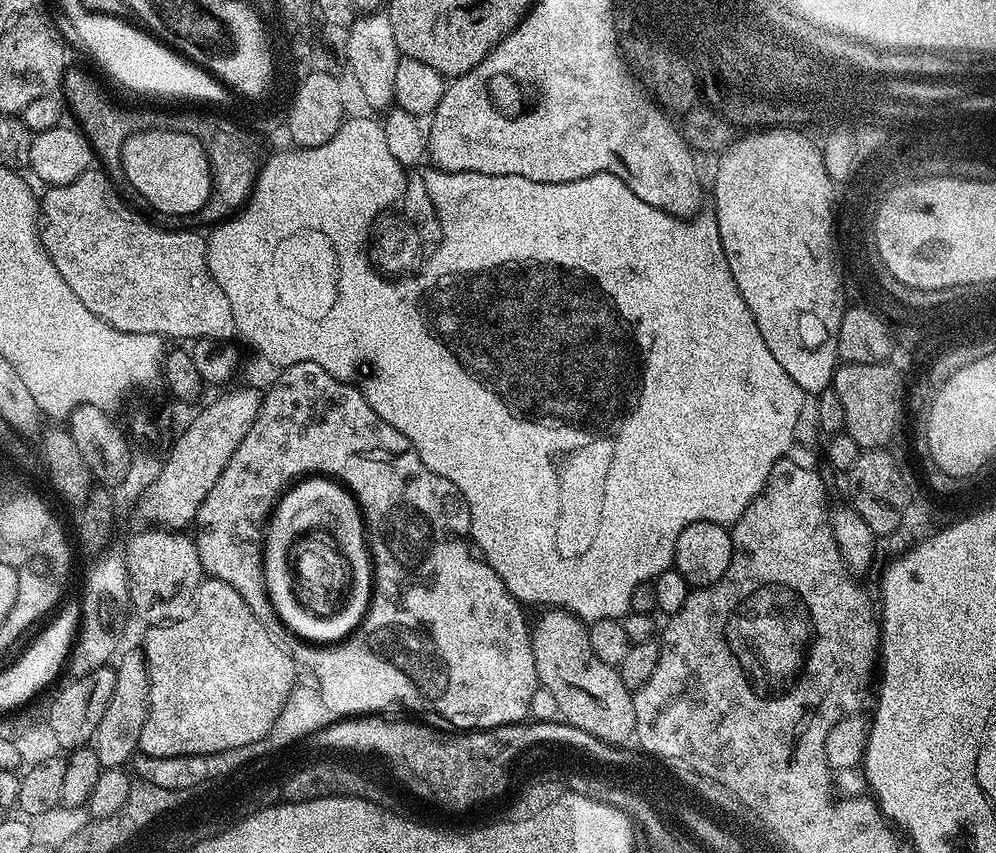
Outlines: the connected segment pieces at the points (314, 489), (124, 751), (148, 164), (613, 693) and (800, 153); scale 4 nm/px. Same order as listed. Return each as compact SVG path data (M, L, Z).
M304 478L293 483L280 497L279 504L276 505L271 517L270 527L264 537L264 581L268 587L268 593L272 599L272 604L276 608L276 613L282 618L282 622L290 631L297 636L303 636L309 642L340 642L352 635L360 621L363 620L368 605L372 599L372 586L374 583L374 568L371 563L360 558L354 559L352 568L352 578L356 576L356 590L352 594L352 600L348 608L330 620L324 622L324 628L312 628L312 618L300 610L296 604L294 596L290 594L290 582L286 574L286 550L294 534L300 530L306 530L306 534L312 536L322 536L330 538L334 546L342 546L337 539L339 532L348 532L352 528L352 515L357 515L358 505L351 492L345 490L335 479L332 478Z
M143 651L125 654L118 660L115 670L114 694L110 694L110 706L106 706L106 714L102 714L102 722L98 722L98 730L94 737L94 747L101 769L124 768L132 757L137 755L142 726L146 726L148 713L150 678Z
M170 126L162 128L148 128L144 132L136 132L128 138L123 146L122 164L124 166L123 179L134 188L142 198L148 200L148 208L153 213L161 212L168 215L187 216L194 214L206 203L211 196L212 170L211 162L202 142L190 134L176 132Z
M548 610L545 613L537 624L535 621L531 629L534 664L539 687L550 690L550 694L554 694L561 717L572 727L585 731L586 734L593 735L594 738L607 744L627 745L629 743L627 740L631 741L636 735L633 689L625 686L619 671L613 665L602 662L602 658L594 654L590 646L588 624L585 621L563 610Z
M795 127L753 131L723 150L719 157L721 160L716 164L716 213L714 213L714 219L718 226L724 257L730 266L730 274L762 334L762 342L766 342L766 350L770 350L770 354L774 354L778 366L782 366L782 370L786 370L786 374L790 374L790 378L794 378L794 382L798 382L798 386L804 393L819 394L829 391L832 387L832 374L838 367L838 362L832 359L832 356L835 356L838 361L840 360L836 354L836 324L840 321L840 308L838 293L836 293L836 276L832 276L832 255L828 253L828 209L834 201L834 195L832 195L834 183L830 174L827 173L824 153L818 147L817 141L815 144L814 141L807 140L800 132L803 131L797 130Z

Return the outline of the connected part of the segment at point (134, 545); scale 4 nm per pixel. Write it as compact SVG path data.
M144 530L128 546L123 555L124 564L128 567L128 585L133 598L133 606L145 625L159 626L165 622L180 619L196 602L196 591L206 573L198 558L195 539L180 530Z

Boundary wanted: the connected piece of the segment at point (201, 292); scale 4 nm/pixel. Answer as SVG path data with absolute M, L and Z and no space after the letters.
M93 166L78 174L74 182L51 185L48 193L38 200L40 241L46 254L50 254L50 262L58 266L58 274L66 278L66 286L74 290L78 302L111 328L130 334L169 336L172 342L195 342L206 338L235 341L238 333L234 306L230 306L226 290L218 286L208 269L207 239L196 230L168 231L151 219L135 216L140 214L125 203L112 184L115 184L113 177Z

